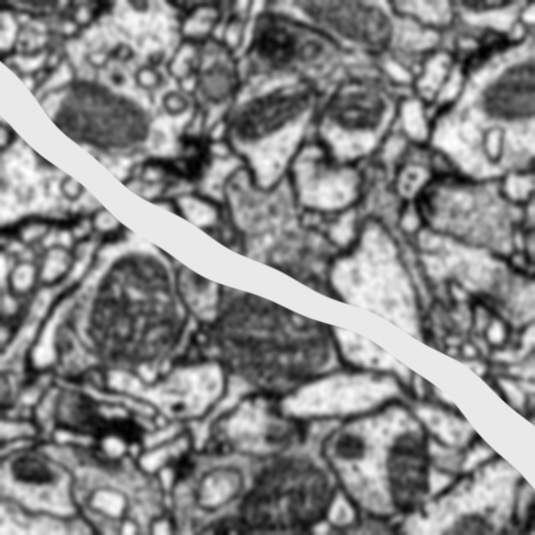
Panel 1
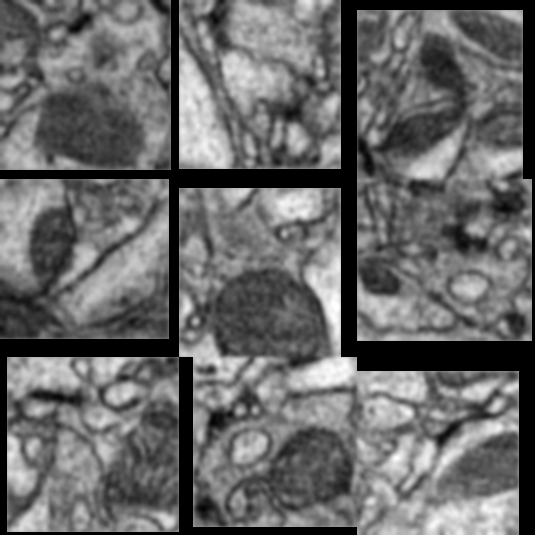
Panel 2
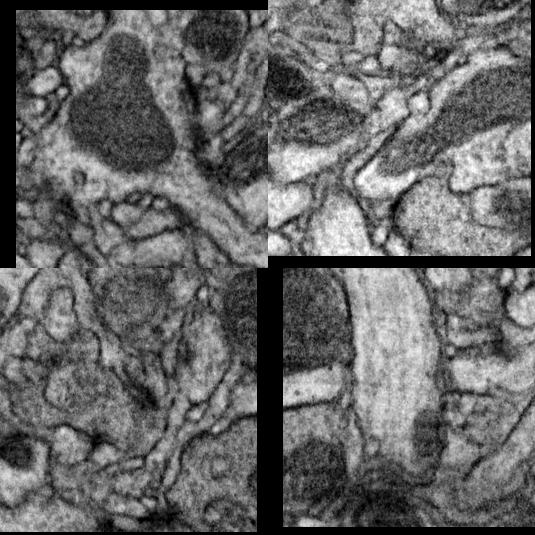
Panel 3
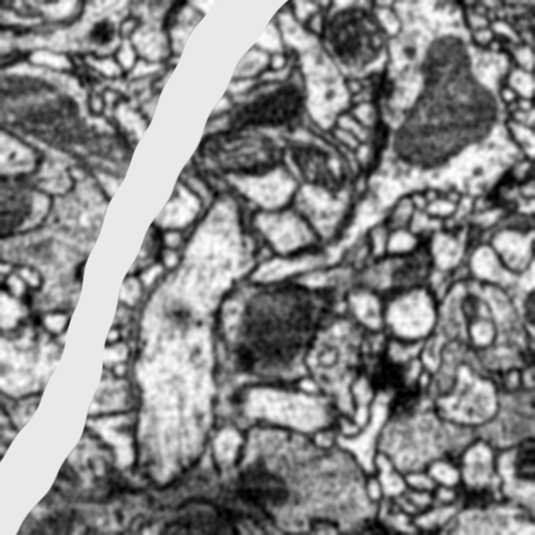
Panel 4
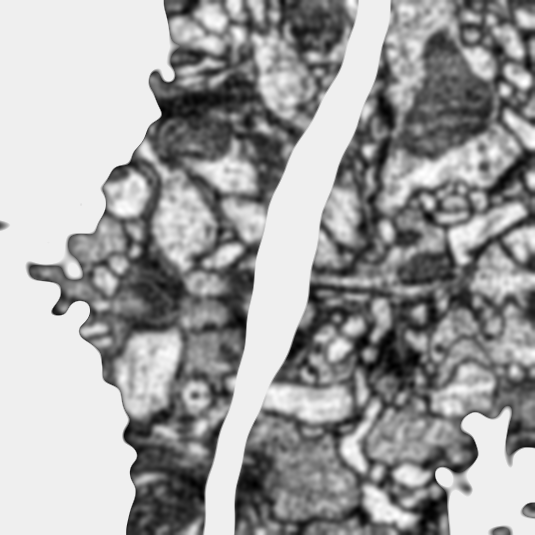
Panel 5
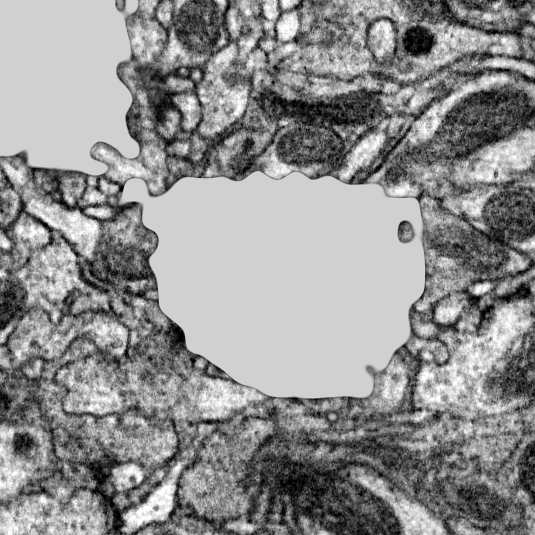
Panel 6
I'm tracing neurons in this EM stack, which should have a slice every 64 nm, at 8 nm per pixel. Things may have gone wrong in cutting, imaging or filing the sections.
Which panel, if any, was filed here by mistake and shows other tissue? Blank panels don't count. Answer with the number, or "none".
none

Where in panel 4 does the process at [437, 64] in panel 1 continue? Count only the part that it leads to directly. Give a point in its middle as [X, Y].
[131, 121]

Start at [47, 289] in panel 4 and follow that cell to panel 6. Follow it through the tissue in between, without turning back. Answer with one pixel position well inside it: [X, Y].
[452, 255]

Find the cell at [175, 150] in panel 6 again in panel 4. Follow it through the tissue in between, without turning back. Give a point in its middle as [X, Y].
[365, 154]

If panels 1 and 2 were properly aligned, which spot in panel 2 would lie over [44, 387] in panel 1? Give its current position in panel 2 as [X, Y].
[402, 194]

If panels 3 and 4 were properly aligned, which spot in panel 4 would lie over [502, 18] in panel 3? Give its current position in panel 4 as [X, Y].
[20, 26]

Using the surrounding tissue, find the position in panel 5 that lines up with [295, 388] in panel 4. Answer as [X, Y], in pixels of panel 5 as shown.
[293, 382]

